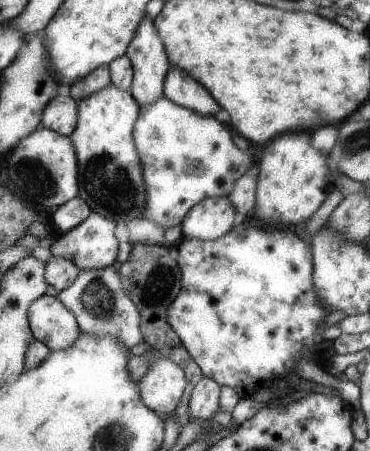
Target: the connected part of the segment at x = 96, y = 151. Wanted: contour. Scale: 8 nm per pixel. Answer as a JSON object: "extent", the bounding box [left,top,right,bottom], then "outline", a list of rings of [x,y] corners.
{"extent":[68,83,145,223],"outline":[[[111,83],[77,101],[75,128],[68,136],[76,149],[77,164],[81,164],[78,196],[95,214],[116,223],[124,219],[127,222],[133,218],[141,219],[145,208],[144,177],[132,136],[133,124],[140,111],[132,93],[115,88]]]}

